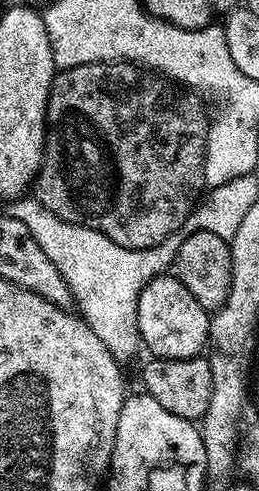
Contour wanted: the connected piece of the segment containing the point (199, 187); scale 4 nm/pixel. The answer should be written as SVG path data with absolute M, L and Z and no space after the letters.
M103 62L64 68L55 75L54 81L50 84L50 97L46 107L46 149L42 151L42 165L38 167L38 175L32 185L33 195L48 210L52 210L56 218L69 224L82 224L85 228L94 228L125 248L155 248L163 241L171 239L175 235L174 231L185 225L204 192L202 167L206 153L208 112L198 105L197 95L166 96L165 90L162 89L163 77L158 74L142 76L141 71L143 72L143 69L134 62Z

